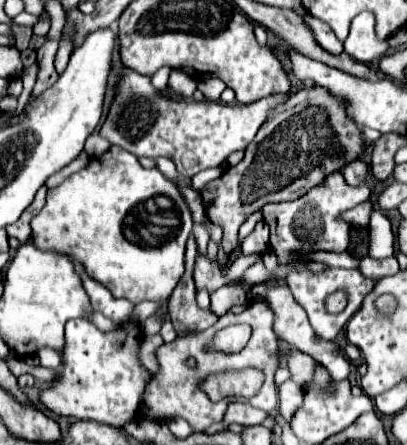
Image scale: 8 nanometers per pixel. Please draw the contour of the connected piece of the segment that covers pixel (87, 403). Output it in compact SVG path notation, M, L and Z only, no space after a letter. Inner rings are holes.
M73 319L65 325L65 353L59 377L51 387L41 389L41 405L65 417L91 419L113 427L123 427L137 413L139 397L149 373L137 361L141 327L121 325L113 333L99 331L87 319Z

